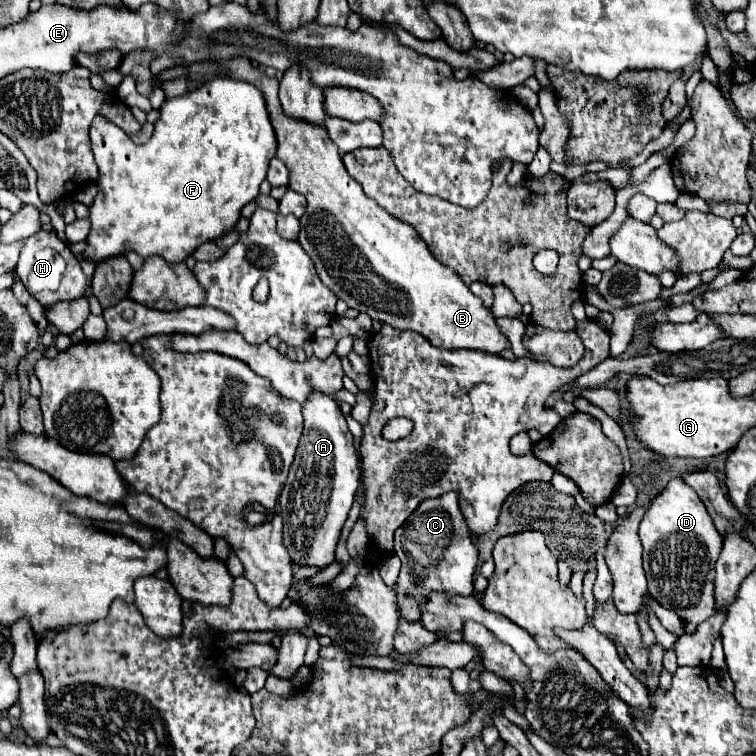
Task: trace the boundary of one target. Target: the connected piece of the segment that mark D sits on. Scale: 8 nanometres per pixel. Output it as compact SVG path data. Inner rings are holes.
M671 479L649 503L639 525L639 539L643 545L643 569L651 597L665 609L675 611L685 623L699 625L707 621L715 607L713 577L723 539L715 531L705 505L683 479Z

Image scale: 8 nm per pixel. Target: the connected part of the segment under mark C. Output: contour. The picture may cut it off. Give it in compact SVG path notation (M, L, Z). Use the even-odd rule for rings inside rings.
M455 493L427 499L423 505L419 505L419 509L415 509L405 525L395 531L395 555L401 559L401 571L393 591L397 595L397 609L405 621L419 621L419 605L427 601L433 591L447 595L473 593L477 549L473 545L467 523L459 513Z

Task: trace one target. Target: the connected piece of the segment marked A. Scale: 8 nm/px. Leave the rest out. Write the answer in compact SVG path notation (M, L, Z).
M311 393L301 405L305 429L279 495L283 515L283 543L295 567L325 569L335 561L335 545L359 487L359 455L355 439L335 399Z

